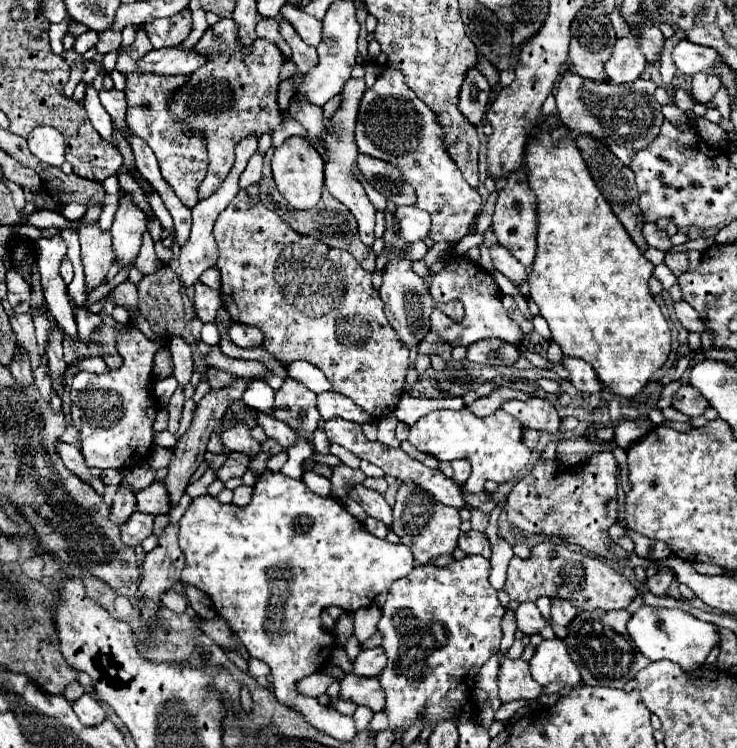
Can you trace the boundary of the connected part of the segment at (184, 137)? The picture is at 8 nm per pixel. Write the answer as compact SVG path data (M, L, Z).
M139 29L133 45L125 47L123 51L119 51L119 57L117 57L117 67L115 69L121 75L127 77L127 87L125 87L127 127L135 135L139 135L141 139L147 141L147 145L157 155L163 179L173 187L173 191L179 197L179 201L185 207L193 209L199 203L197 189L199 189L201 181L205 179L207 165L209 165L207 147L205 147L207 141L205 141L205 135L199 129L191 129L187 125L181 125L169 113L169 99L173 97L173 93L177 89L181 89L189 81L189 75L163 77L163 75L155 75L155 73L141 73L141 69L137 67L137 61L143 55L147 55L151 49L153 49L153 45L151 45L147 33L143 29Z

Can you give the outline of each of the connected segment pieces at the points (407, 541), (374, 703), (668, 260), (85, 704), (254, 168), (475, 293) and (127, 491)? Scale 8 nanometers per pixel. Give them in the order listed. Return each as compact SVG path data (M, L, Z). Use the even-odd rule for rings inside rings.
M407 481L401 483L397 491L397 503L393 507L393 531L401 537L401 543L407 545L415 557L415 565L425 565L429 559L437 555L451 555L453 549L457 547L457 537L459 537L459 509L445 507L443 503L435 501L431 493L425 489L417 487L415 483Z
M345 675L341 679L341 697L355 701L357 705L369 707L373 713L385 709L385 691L379 685L377 677L357 677Z
M679 251L679 253L665 253L665 265L673 271L673 275L681 275L685 273L685 269L689 269L689 263L687 263L687 253L685 251Z
M83 695L79 697L77 703L73 703L73 711L77 713L79 721L87 727L93 727L93 725L99 725L103 719L105 719L105 711L101 707L99 701L95 701L91 695Z
M255 151L245 167L245 171L241 173L241 179L239 179L239 185L243 189L247 189L249 185L257 183L261 179L261 167L263 167L263 155L259 151Z
M465 257L449 259L447 267L435 275L431 297L437 305L447 301L461 301L465 307L465 319L461 323L451 321L439 307L435 307L431 313L431 331L445 337L445 341L451 343L451 347L459 347L459 345L467 347L481 339L505 339L511 345L519 345L519 339L523 339L523 331L513 319L507 317L501 305L501 291L495 285L493 277L487 275L479 265L467 261Z
M121 485L115 499L113 499L113 505L111 505L111 517L113 521L117 521L119 525L125 523L129 519L129 515L137 509L137 501L135 501L135 491L127 485Z

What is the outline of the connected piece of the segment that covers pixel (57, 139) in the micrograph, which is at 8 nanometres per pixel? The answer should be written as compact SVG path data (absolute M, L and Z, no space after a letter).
M35 127L27 137L29 151L41 161L61 167L65 163L65 141L55 127Z

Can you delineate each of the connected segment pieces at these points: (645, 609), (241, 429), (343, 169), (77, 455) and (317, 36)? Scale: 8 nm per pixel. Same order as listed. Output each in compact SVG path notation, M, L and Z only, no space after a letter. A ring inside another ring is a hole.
M643 605L629 619L627 629L629 629L631 639L639 647L639 651L649 661L667 659L671 663L681 665L683 671L699 669L705 663L705 659L711 653L711 649L717 647L719 641L721 641L719 629L715 625L697 619L695 615L691 615L691 613L687 613L687 611L679 609L679 607L667 609L667 607L649 607L649 605Z
M233 425L233 429L229 429L229 433L221 437L221 441L229 451L237 451L249 457L261 451L261 445L249 435L249 429L245 429L245 425Z
M349 79L345 89L341 91L343 95L343 103L339 107L339 111L335 115L331 115L327 131L325 131L325 143L327 143L327 163L325 163L325 187L329 189L329 193L339 199L347 209L351 209L351 213L355 215L357 223L359 223L359 239L371 247L375 237L373 237L373 227L375 227L375 207L371 205L371 201L367 199L361 183L357 183L351 177L351 167L357 161L357 145L353 141L355 135L355 121L357 121L357 111L359 111L359 101L365 93L365 81L363 79Z
M61 441L61 443L57 443L57 451L61 453L61 459L63 459L63 463L65 463L65 467L67 467L69 471L73 471L77 477L81 477L81 481L93 485L93 489L95 489L99 495L103 495L105 487L103 487L101 479L97 479L97 477L93 477L93 475L89 473L89 467L85 465L83 455L81 455L81 451L79 451L75 445L67 445L67 443Z
M285 5L285 9L281 9L281 19L287 19L297 29L297 33L307 45L321 43L321 21L319 19L309 17L307 13L301 13L301 9L295 9L293 5Z

